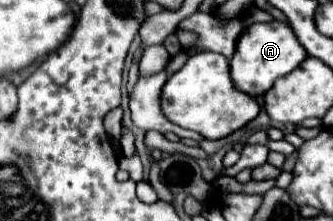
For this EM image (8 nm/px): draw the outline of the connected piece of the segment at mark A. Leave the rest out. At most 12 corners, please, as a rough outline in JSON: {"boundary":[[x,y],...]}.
{"boundary":[[251,24],[231,58],[235,88],[263,96],[307,58],[289,24]]}

